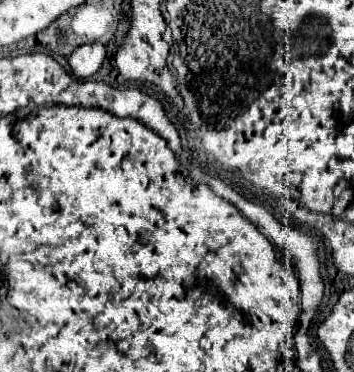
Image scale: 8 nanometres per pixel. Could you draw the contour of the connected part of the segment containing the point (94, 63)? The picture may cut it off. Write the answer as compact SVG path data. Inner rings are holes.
M85 44L79 46L69 56L69 66L77 78L93 76L105 60L105 46L103 44Z

